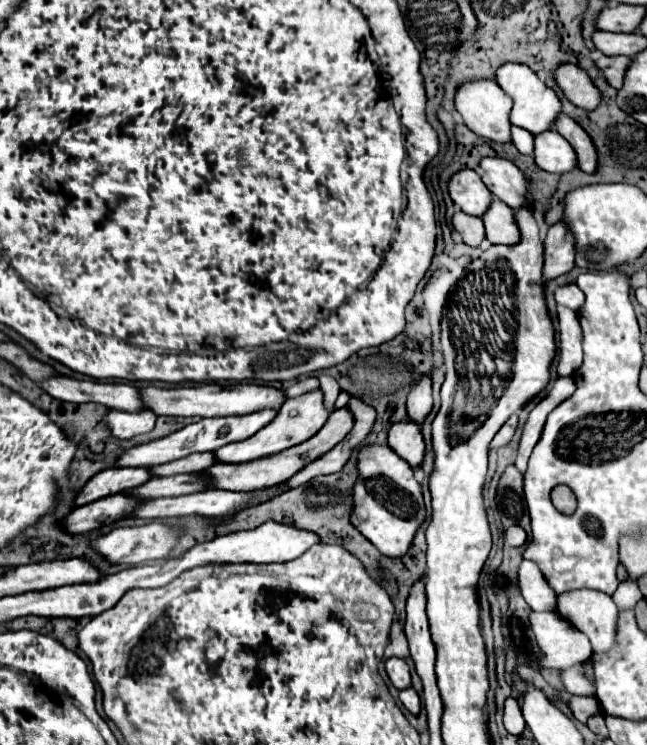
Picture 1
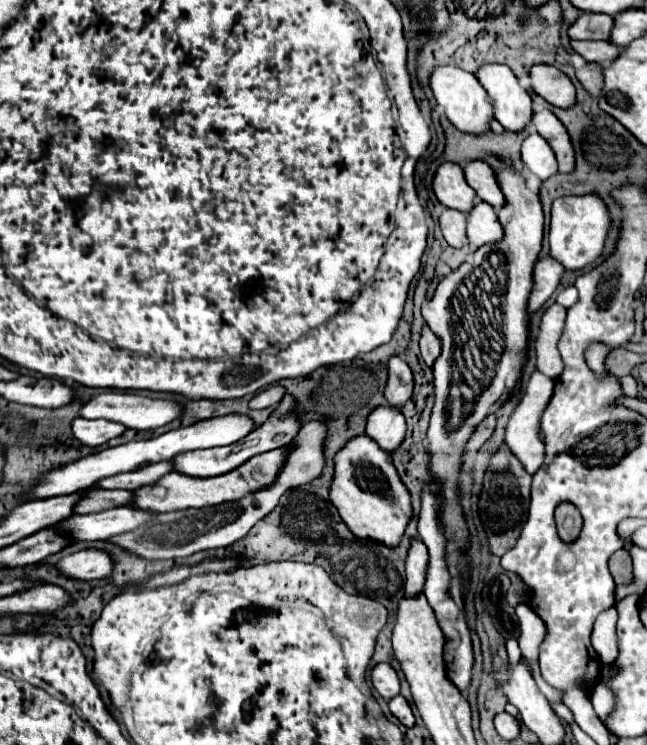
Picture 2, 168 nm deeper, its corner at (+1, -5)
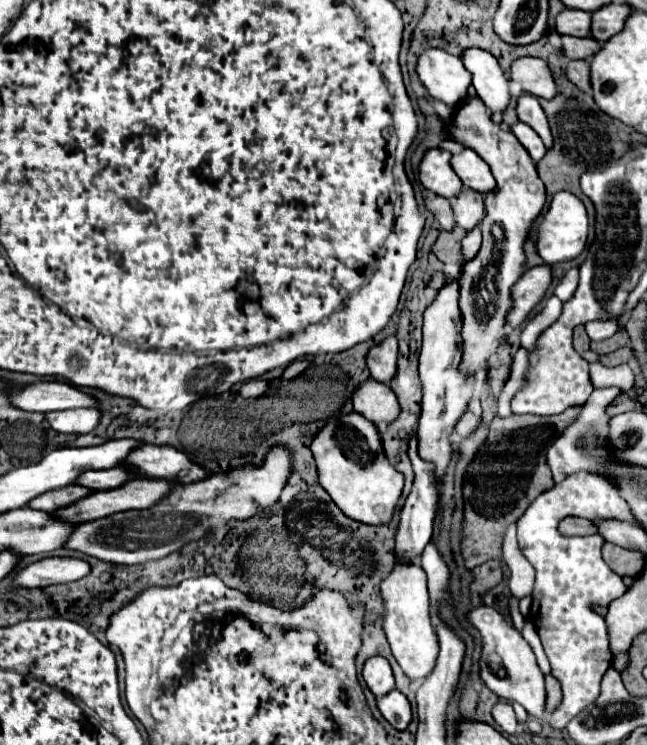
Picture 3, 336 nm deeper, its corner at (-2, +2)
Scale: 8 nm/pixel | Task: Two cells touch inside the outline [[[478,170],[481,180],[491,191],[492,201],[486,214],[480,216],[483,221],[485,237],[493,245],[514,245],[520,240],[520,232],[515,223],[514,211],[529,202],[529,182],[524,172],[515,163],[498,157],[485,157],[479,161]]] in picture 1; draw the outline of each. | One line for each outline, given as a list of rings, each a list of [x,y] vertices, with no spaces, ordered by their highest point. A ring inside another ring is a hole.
[[[485,157],[479,161],[478,170],[492,197],[499,198],[512,210],[529,202],[529,182],[515,163],[505,158]]]
[[[492,197],[491,204],[487,207],[486,214],[480,216],[483,221],[485,237],[493,245],[514,245],[520,240],[520,232],[515,223],[514,210],[509,208],[505,202],[499,198]]]

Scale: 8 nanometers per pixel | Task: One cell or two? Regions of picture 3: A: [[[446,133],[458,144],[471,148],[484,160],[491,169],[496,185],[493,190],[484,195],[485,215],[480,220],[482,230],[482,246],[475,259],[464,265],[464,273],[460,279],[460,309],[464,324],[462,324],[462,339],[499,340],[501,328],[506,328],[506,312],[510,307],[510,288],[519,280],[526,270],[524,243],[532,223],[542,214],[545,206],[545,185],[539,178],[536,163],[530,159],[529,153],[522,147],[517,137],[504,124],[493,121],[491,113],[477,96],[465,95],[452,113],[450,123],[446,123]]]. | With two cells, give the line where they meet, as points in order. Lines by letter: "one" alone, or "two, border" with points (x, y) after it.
A: one

